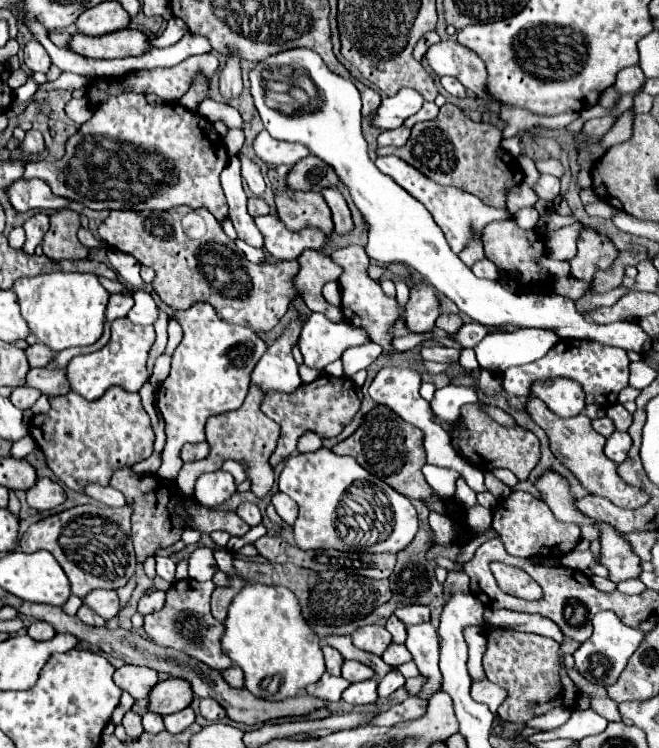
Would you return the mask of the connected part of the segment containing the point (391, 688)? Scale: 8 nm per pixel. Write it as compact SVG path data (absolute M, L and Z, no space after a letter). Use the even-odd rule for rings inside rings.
M391 670L385 678L381 678L377 692L379 692L381 698L387 698L389 694L393 694L393 692L395 692L397 688L401 688L403 684L405 684L405 678L401 676L401 672L399 672L399 670Z

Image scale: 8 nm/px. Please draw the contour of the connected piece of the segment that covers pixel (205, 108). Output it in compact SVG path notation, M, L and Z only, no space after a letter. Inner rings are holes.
M205 98L205 104L199 104L197 112L201 112L205 118L211 118L211 122L223 120L229 128L241 128L243 130L243 124L245 124L241 114L233 106L215 102L213 98Z

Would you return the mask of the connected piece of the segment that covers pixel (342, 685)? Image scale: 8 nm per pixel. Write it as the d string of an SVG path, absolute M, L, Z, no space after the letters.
M323 674L323 678L315 684L311 684L305 692L309 696L315 696L315 698L321 698L321 700L329 700L329 702L339 702L341 700L341 694L343 690L349 686L349 682L345 682L343 678L335 678L331 674Z

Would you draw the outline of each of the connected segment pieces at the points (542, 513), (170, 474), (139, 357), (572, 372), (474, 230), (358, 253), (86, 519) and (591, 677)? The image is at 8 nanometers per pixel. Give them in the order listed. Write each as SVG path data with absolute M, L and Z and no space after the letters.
M513 490L509 498L497 502L497 506L493 508L491 526L501 536L507 552L513 556L523 556L523 558L529 558L529 556L545 558L545 546L553 548L553 554L559 554L559 552L565 554L579 542L579 526L559 522L547 508L547 504L543 504L543 500L527 492L517 492L517 490Z
M197 302L187 310L173 310L173 320L183 328L183 340L171 356L169 376L157 390L167 434L167 444L161 452L163 464L157 470L157 476L163 480L177 478L183 466L179 456L183 444L205 440L205 420L209 416L237 410L243 404L249 390L249 374L267 348L257 332L217 318L215 308L207 302Z
M117 318L111 324L111 340L93 354L75 356L67 364L67 380L71 390L81 394L85 400L97 400L111 386L121 386L127 392L139 392L147 380L147 352L155 340L153 326L137 326L127 318Z
M559 340L541 360L505 370L503 388L509 396L529 396L535 382L549 378L569 378L583 386L587 404L603 404L603 408L609 408L617 404L617 394L627 386L627 366L629 356L621 348L611 348L589 340Z
M379 156L375 160L375 166L391 176L399 186L403 186L413 198L417 198L435 218L437 226L443 230L451 250L455 254L459 254L471 240L481 240L483 236L483 228L485 224L489 222L495 222L495 220L505 220L507 218L507 210L503 208L493 208L493 206L487 206L483 204L477 196L461 190L461 188L453 188L453 186L439 186L435 184L433 180L429 180L427 176L423 176L419 170L415 170L413 166L409 166L405 160L397 158L397 156Z
M347 246L347 248L339 248L331 254L331 260L343 268L343 274L339 276L339 284L341 284L341 294L343 294L343 316L349 324L353 326L361 326L369 332L371 340L381 344L385 352L391 352L391 336L389 336L389 326L401 316L401 310L397 306L395 298L385 296L385 292L381 290L379 282L371 280L367 274L369 268L369 260L367 254L361 246Z
M91 504L75 506L31 524L21 536L19 546L23 552L49 550L65 570L71 592L79 598L95 588L117 590L135 574L135 552L129 536L131 514L131 504L123 508L99 508Z
M599 612L593 618L593 634L589 640L585 640L577 652L573 654L575 658L575 670L587 678L589 682L597 684L597 686L609 686L615 684L617 678L621 676L621 672L627 666L627 660L631 658L631 654L637 650L639 642L643 640L643 632L625 626L621 620L617 620L617 616L613 612Z

